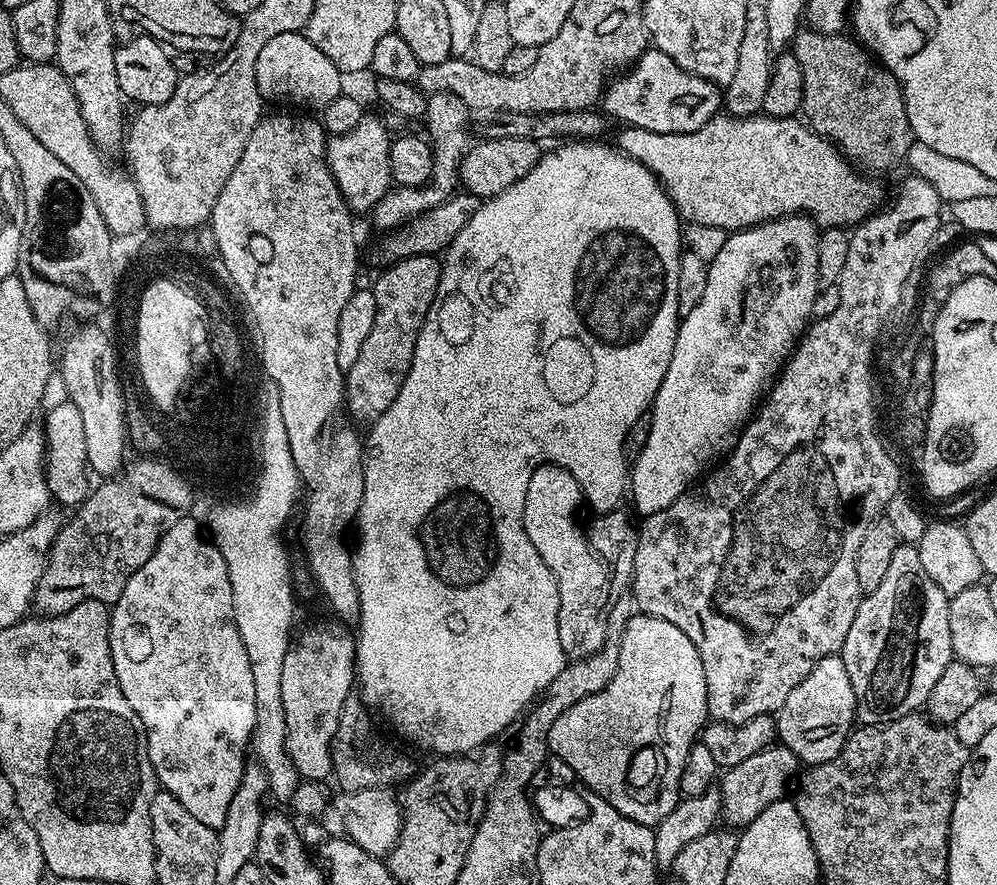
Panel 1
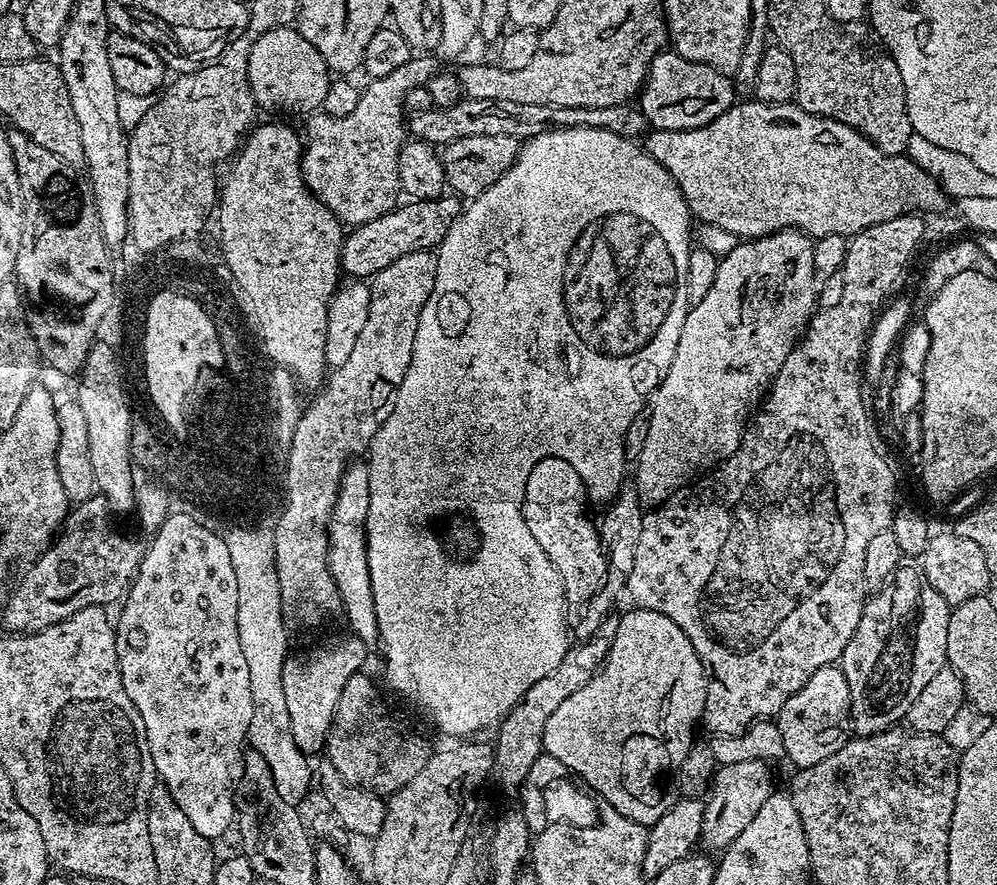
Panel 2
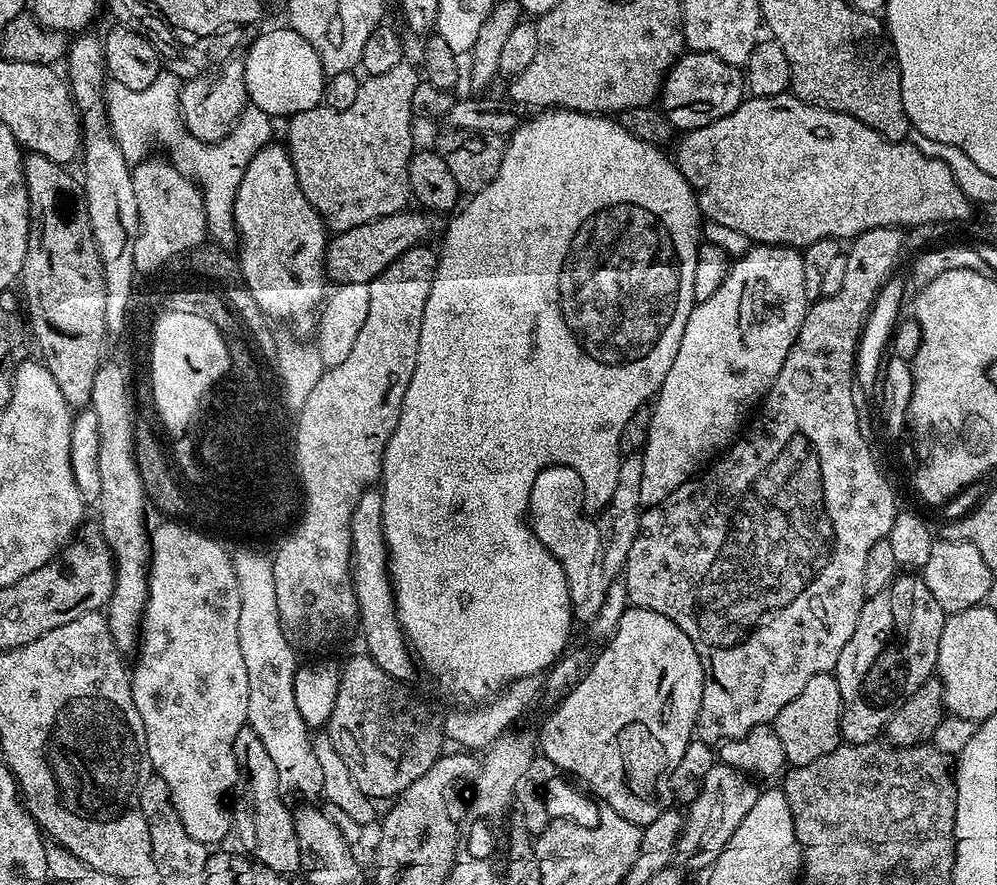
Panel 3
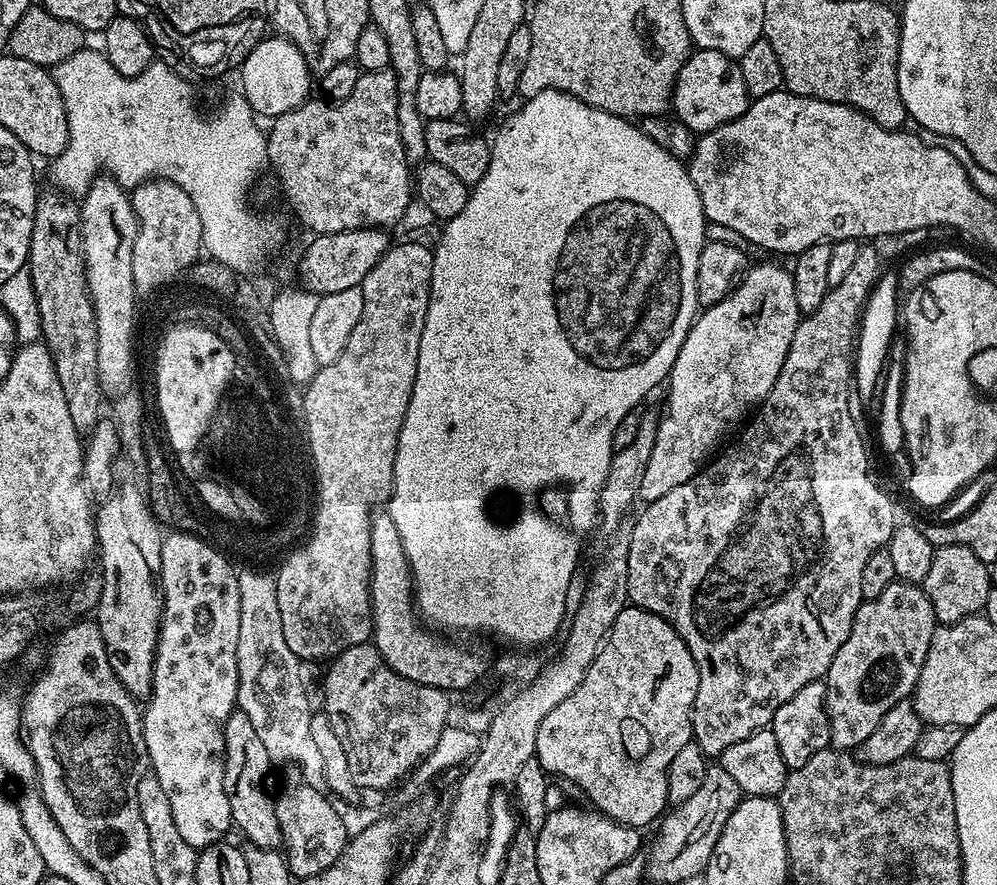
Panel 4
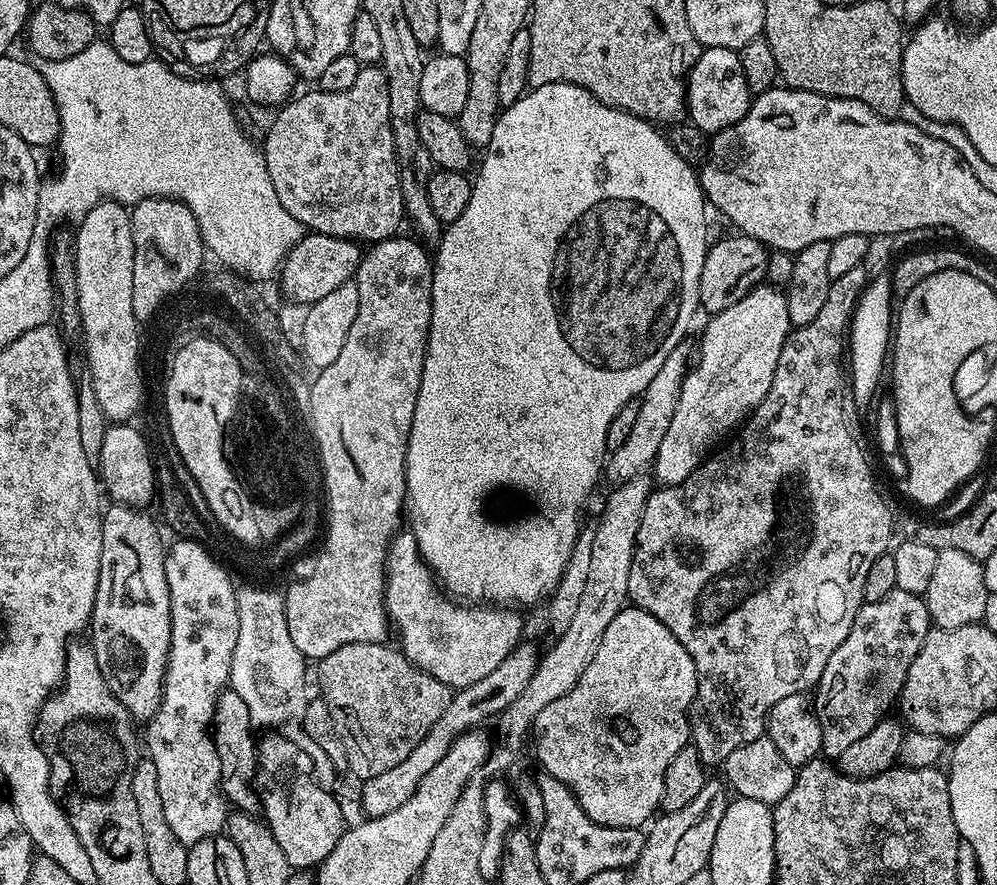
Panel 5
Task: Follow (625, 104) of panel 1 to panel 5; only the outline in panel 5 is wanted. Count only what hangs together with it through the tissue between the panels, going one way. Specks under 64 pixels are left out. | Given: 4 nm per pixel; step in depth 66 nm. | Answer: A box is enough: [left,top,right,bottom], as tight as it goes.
[686,48,754,134]

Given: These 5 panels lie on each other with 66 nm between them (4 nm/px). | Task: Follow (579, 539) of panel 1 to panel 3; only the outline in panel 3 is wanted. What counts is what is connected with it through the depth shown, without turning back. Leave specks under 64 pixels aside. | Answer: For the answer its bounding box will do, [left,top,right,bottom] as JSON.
[527,464,608,622]

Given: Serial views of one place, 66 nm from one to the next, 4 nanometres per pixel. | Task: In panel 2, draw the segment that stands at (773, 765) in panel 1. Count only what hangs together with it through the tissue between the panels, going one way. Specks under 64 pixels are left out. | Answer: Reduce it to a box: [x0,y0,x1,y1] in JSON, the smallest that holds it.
[703,760,774,850]

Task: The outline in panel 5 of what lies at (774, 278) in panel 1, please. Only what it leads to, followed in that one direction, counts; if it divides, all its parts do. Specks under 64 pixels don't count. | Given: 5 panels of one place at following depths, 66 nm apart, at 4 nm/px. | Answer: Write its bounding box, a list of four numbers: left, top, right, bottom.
[654,282,793,485]

